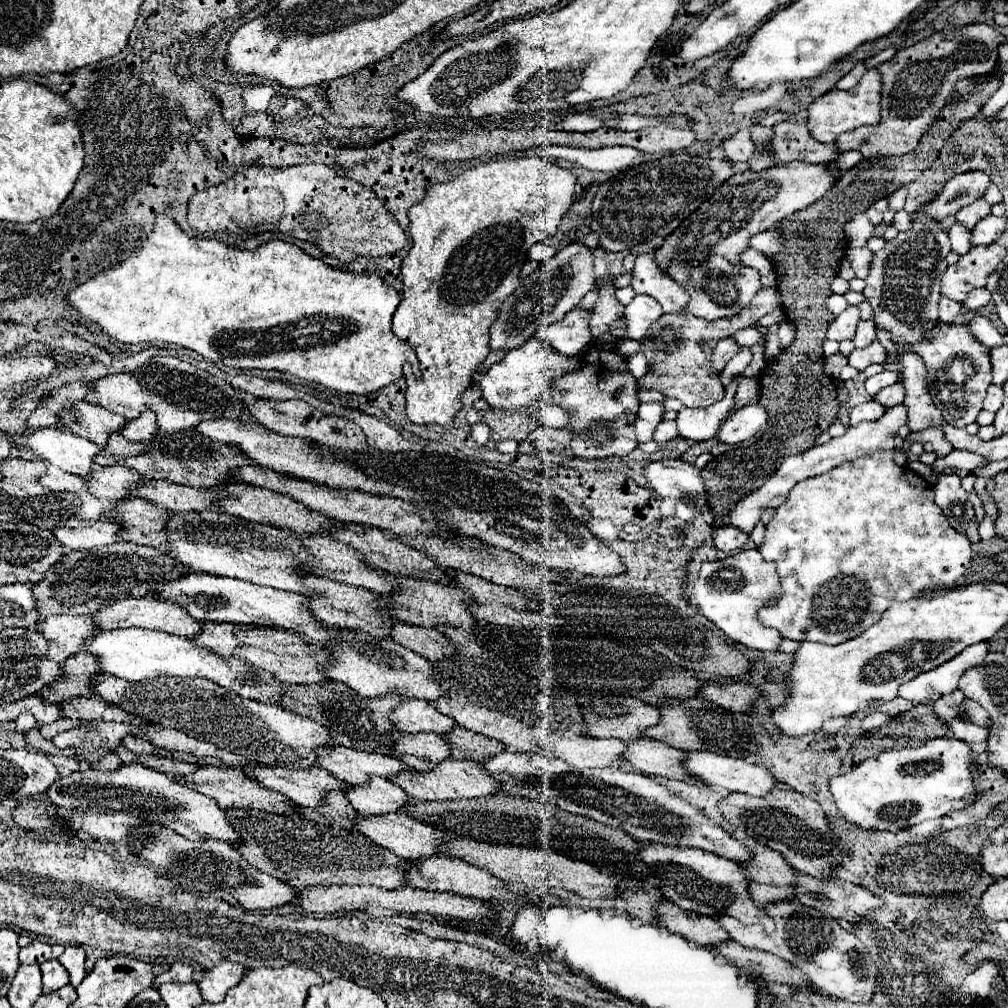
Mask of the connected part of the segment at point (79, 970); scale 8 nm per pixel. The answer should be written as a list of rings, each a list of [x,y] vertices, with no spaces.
[[[75,945],[67,947],[63,951],[63,955],[59,957],[59,963],[69,971],[73,987],[77,987],[85,979],[85,967],[83,967],[83,963],[85,963],[85,951],[83,951],[83,947],[79,947],[79,945],[77,947]]]

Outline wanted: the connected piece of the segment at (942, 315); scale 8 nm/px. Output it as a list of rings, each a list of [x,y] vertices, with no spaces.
[[[941,295],[939,299],[939,319],[941,321],[955,321],[959,311],[961,311],[961,305],[957,301],[951,301],[949,297]]]

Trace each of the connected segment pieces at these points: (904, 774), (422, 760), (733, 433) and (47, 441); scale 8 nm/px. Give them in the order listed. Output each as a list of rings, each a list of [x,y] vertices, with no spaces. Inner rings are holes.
[[[955,737],[931,739],[921,747],[907,747],[899,751],[883,751],[867,761],[859,763],[851,773],[839,775],[831,779],[831,793],[839,811],[853,825],[861,825],[865,829],[893,829],[893,827],[911,827],[925,819],[941,819],[951,811],[963,809],[973,803],[975,789],[973,783],[977,779],[977,763],[975,753],[969,743],[959,741]]]
[[[419,733],[419,735],[407,735],[401,737],[395,745],[393,757],[401,759],[409,767],[417,771],[429,771],[435,769],[441,761],[449,759],[451,745],[437,733]]]
[[[749,405],[743,409],[733,411],[721,425],[717,439],[721,443],[729,443],[729,445],[737,445],[741,441],[751,439],[753,435],[757,435],[759,431],[763,431],[763,427],[767,425],[767,413],[761,405]]]
[[[29,429],[25,441],[21,441],[17,435],[11,439],[17,445],[35,451],[41,459],[49,459],[49,463],[55,467],[79,477],[91,475],[95,467],[93,461],[103,451],[101,445],[61,429]]]

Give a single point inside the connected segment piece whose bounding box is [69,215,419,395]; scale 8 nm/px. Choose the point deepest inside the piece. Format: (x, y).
(277, 308)

